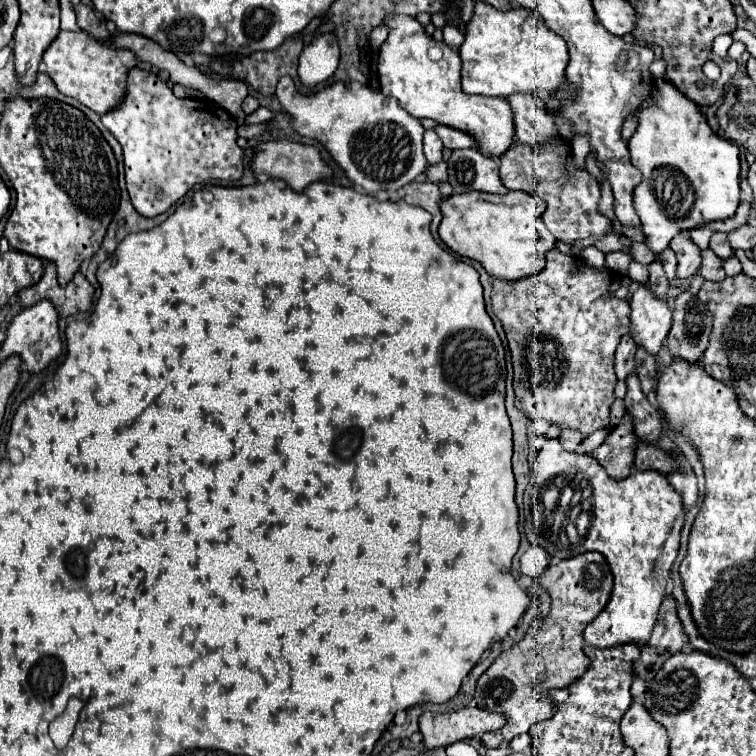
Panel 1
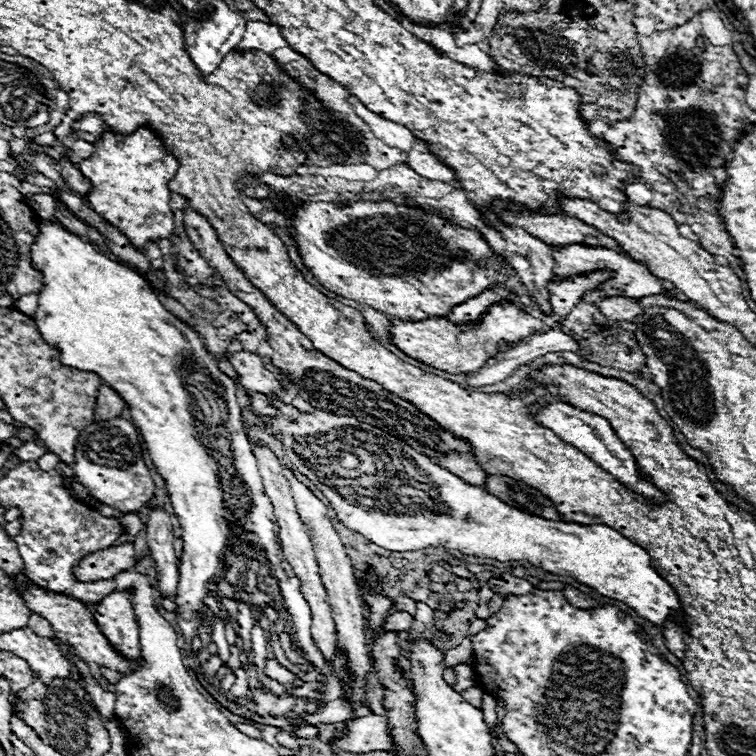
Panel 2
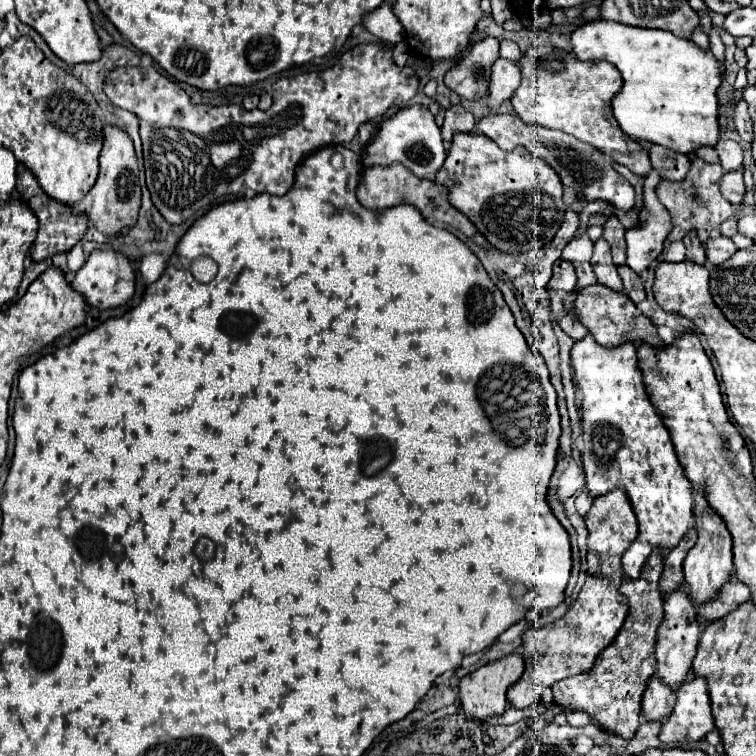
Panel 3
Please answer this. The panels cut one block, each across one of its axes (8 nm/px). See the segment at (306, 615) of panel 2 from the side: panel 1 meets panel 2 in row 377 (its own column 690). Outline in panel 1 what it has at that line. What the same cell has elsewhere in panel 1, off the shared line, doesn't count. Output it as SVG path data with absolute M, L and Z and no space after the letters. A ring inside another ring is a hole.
M654 78L650 94L640 102L634 112L638 128L628 140L630 160L642 172L642 182L634 188L634 206L638 206L638 216L642 220L642 232L646 234L646 244L654 254L668 248L668 242L680 232L690 230L712 220L724 220L734 216L740 202L740 156L738 146L720 138L710 126L706 116L700 112L698 104L692 104L670 80Z

